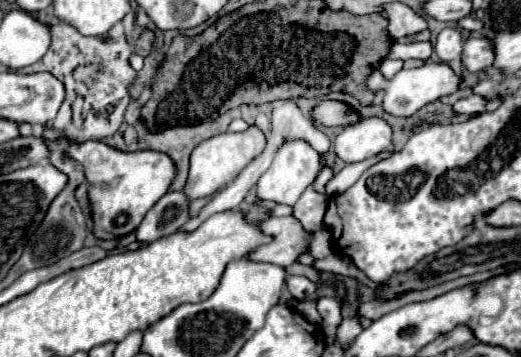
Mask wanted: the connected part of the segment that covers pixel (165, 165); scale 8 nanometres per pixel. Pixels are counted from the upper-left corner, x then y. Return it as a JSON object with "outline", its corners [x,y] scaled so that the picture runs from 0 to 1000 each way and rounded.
{"outline":[[[171,392],[136,403],[132,437],[163,471],[163,499],[175,515],[171,560],[179,583],[179,650],[194,672],[217,672],[259,650],[298,566],[324,538],[340,487],[336,454],[321,431],[294,420],[232,426],[202,398]]]}

